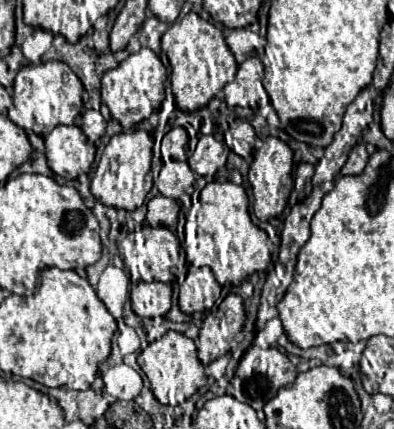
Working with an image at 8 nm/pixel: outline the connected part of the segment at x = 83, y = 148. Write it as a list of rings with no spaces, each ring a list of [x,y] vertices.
[[[75,124],[55,126],[45,136],[45,148],[49,168],[65,180],[73,180],[81,172],[89,172],[95,158],[95,146]]]

